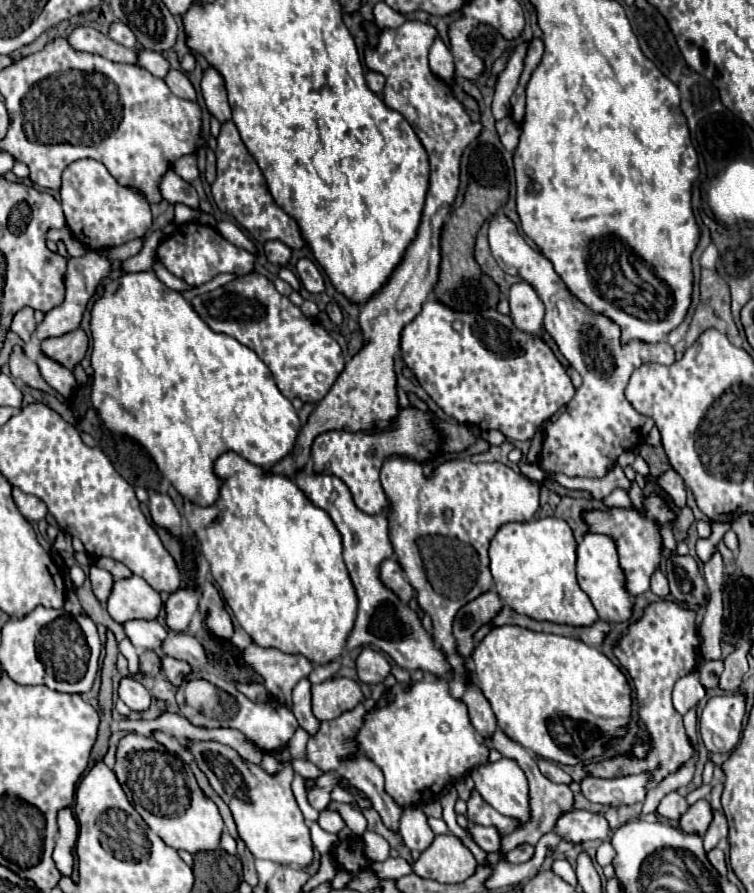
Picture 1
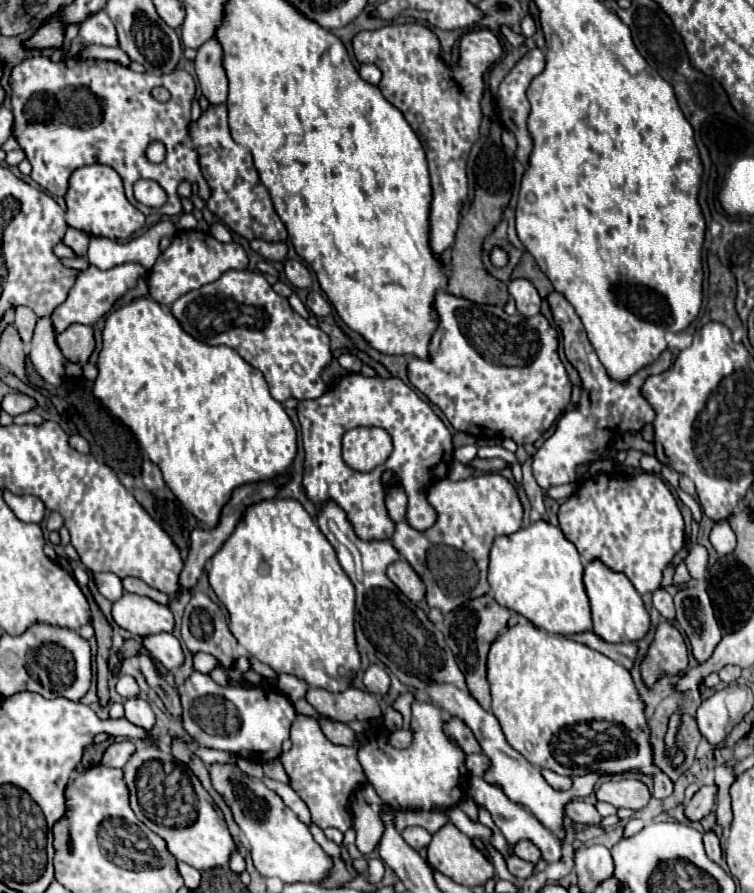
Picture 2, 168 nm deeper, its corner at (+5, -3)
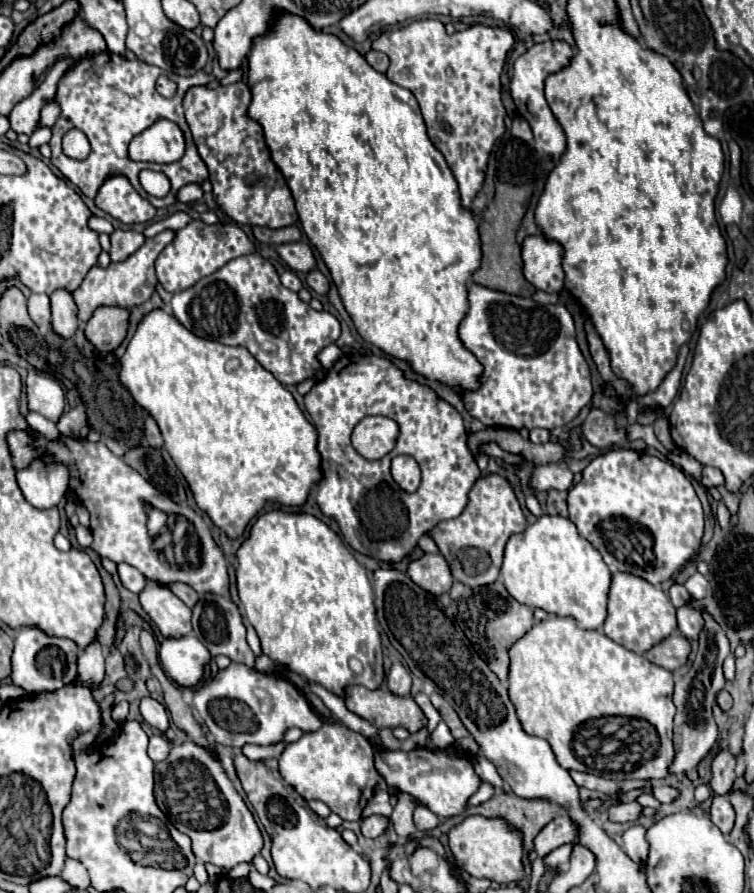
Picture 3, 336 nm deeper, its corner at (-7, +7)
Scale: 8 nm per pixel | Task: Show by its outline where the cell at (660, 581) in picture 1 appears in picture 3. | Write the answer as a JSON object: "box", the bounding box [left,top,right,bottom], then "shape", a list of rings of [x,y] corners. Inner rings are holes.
{"box":[677,606,705,640],"shape":[[[681,606],[677,610],[677,620],[679,620],[681,634],[687,636],[687,638],[691,638],[691,640],[697,640],[701,628],[705,628],[703,616],[697,610],[693,610],[691,606]]]}

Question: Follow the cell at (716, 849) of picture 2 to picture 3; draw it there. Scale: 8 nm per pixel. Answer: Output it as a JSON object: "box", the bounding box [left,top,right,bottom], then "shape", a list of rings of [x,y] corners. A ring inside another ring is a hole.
{"box":[711,796,735,834],"shape":[[[713,796],[713,804],[711,804],[711,820],[713,824],[723,832],[723,834],[729,834],[731,828],[733,828],[733,822],[735,822],[735,812],[733,812],[733,806],[729,802],[727,796]]]}

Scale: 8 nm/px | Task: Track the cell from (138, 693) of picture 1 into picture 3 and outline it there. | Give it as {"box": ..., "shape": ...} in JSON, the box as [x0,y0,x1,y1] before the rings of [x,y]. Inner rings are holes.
{"box":[141,698,169,732],"shape":[[[143,698],[141,714],[147,724],[151,724],[153,728],[159,728],[161,732],[165,732],[169,728],[169,712],[165,710],[165,706],[161,702],[157,702],[153,698]]]}

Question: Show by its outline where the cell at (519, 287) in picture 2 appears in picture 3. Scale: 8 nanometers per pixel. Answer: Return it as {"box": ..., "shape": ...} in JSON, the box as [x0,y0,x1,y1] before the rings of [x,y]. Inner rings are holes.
{"box":[521,234,563,292],"shape":[[[543,234],[527,236],[521,242],[521,260],[525,278],[539,290],[559,292],[563,288],[563,248]]]}

